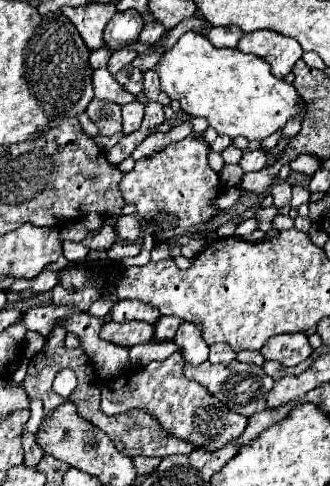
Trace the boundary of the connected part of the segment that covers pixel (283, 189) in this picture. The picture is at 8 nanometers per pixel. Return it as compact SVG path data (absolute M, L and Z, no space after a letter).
M276 182L270 190L272 198L274 198L274 206L282 208L286 204L290 204L290 184L288 182Z

